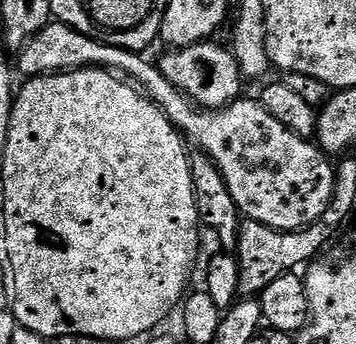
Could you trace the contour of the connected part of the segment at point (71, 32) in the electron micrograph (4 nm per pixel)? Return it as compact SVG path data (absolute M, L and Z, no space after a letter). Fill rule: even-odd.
M58 21L46 23L33 38L23 44L18 55L18 74L20 71L27 79L36 79L39 75L57 75L61 71L82 71L84 67L97 67L112 73L122 73L148 99L162 109L165 117L169 117L173 126L178 127L192 144L195 142L197 145L195 147L210 157L219 167L221 177L224 178L233 201L239 207L240 216L253 221L261 221L261 225L269 225L278 231L299 231L302 227L316 223L325 213L325 209L329 209L331 198L335 192L336 168L327 152L312 140L297 137L297 133L289 133L289 129L285 129L285 125L281 125L281 121L275 120L269 114L269 109L265 109L258 98L240 97L234 103L230 103L228 107L214 109L200 107L198 103L194 103L187 95L173 86L159 72L158 66L146 59L148 57L146 54L102 43Z

